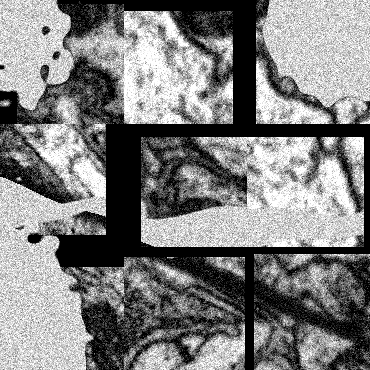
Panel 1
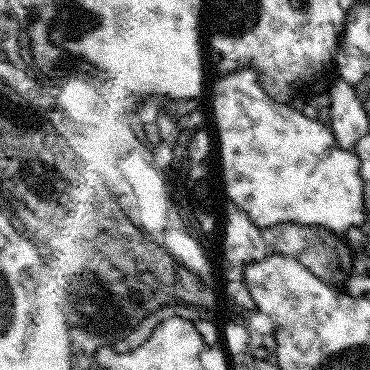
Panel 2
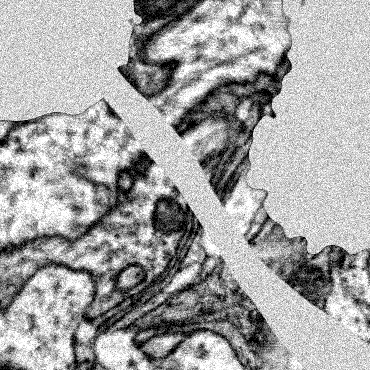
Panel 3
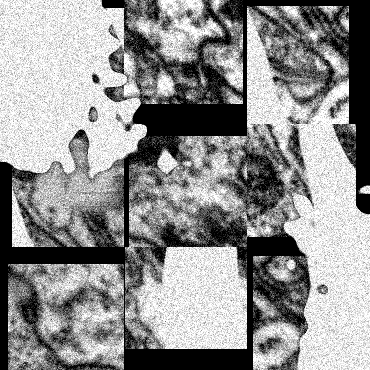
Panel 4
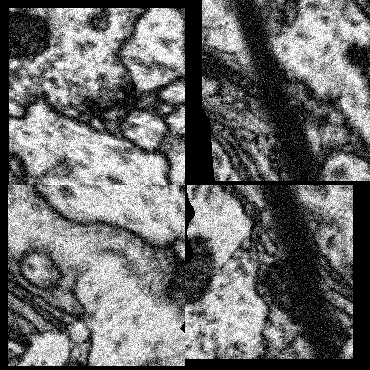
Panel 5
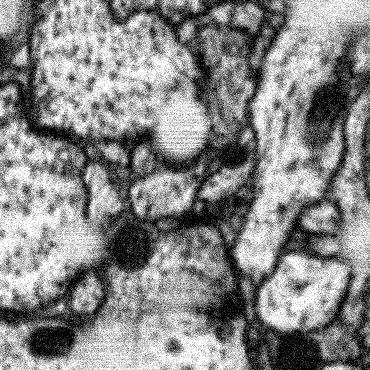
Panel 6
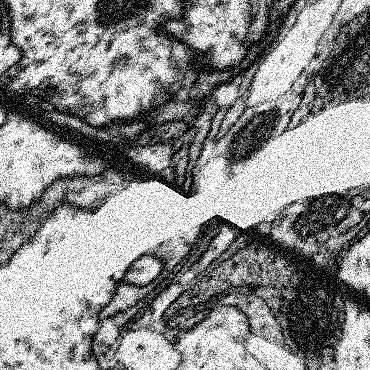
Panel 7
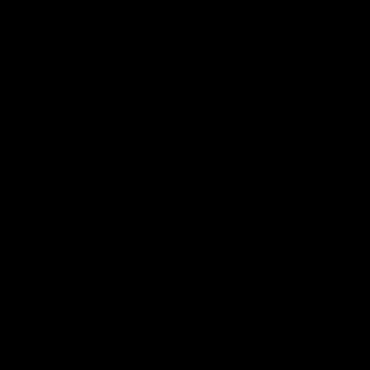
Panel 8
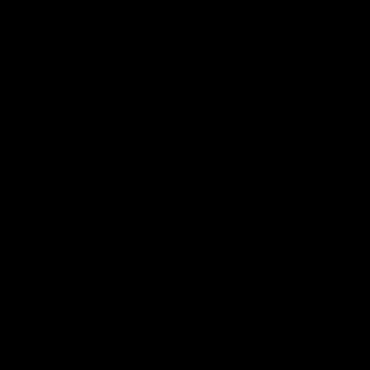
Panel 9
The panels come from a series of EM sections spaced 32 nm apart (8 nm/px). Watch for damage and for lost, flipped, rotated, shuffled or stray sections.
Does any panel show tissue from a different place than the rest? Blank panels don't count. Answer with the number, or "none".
6

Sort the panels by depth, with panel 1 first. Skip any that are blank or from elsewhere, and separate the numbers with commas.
1, 2, 3, 5, 4, 7

